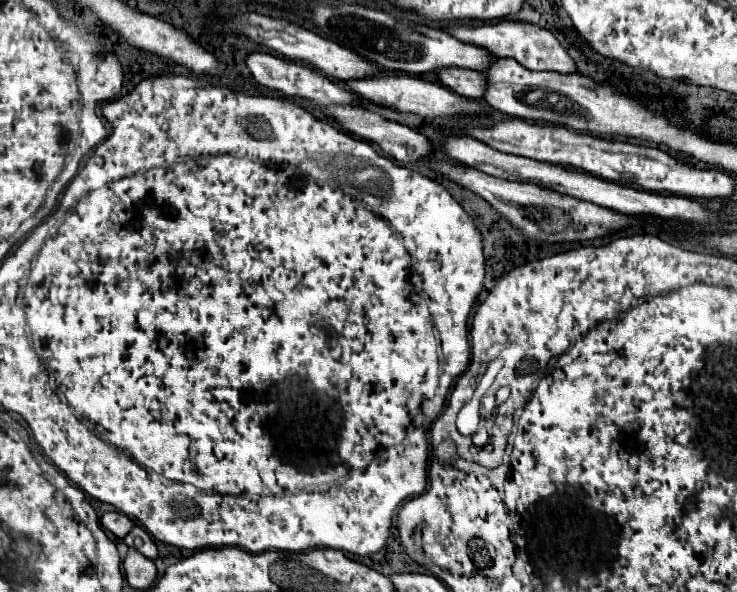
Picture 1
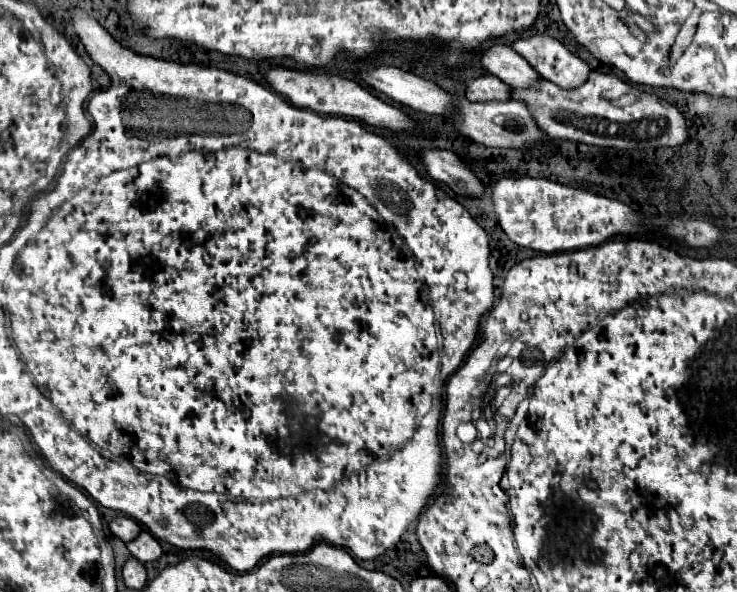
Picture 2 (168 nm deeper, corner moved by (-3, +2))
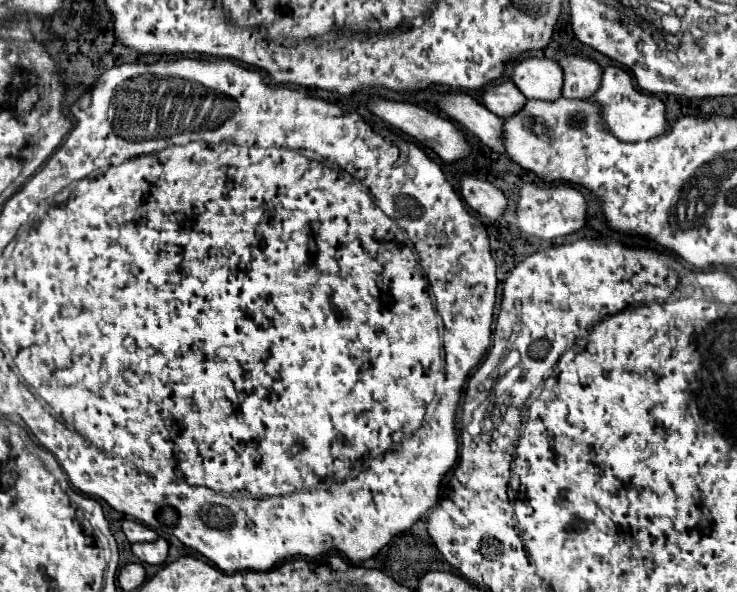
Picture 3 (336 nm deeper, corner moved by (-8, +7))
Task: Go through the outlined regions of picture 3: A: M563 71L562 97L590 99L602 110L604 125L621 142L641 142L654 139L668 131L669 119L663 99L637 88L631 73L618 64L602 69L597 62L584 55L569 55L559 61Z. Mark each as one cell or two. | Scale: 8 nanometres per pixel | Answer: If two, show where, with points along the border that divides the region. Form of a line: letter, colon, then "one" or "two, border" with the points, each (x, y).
A: two, border (603, 69), (599, 87), (588, 98)

